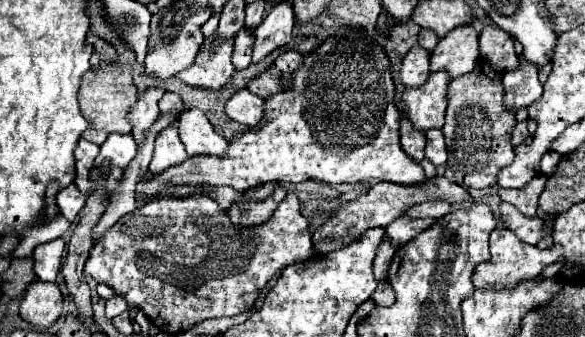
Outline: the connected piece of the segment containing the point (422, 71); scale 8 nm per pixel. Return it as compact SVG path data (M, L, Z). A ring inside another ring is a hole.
M414 46L402 60L400 82L406 88L420 88L420 84L424 84L430 74L428 60L430 60L430 52L422 50L420 46Z

